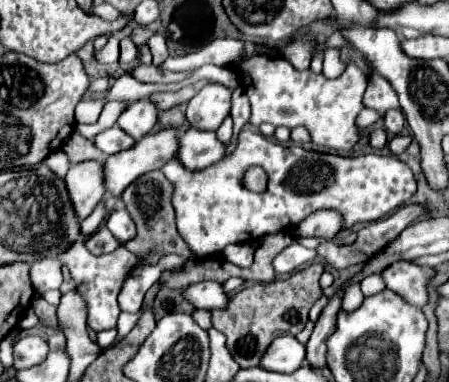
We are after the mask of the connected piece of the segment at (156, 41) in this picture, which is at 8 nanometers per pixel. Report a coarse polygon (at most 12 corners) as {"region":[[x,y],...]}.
{"region":[[155,34],[147,40],[153,64],[161,66],[169,58],[165,36]]}

